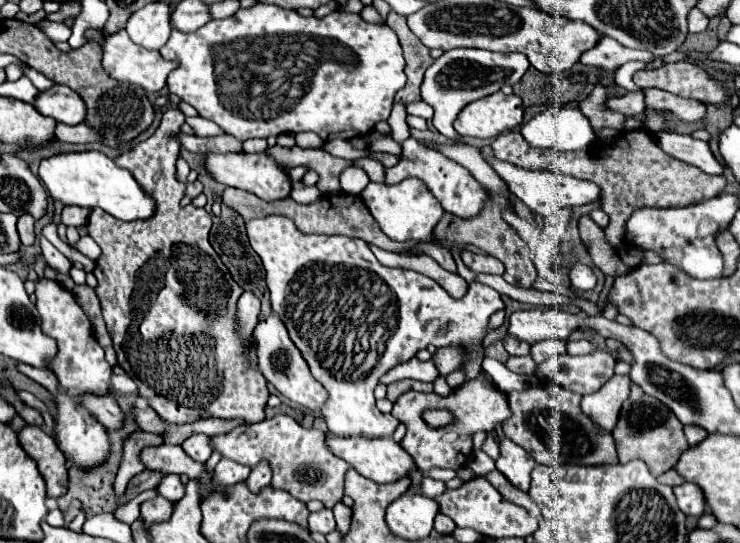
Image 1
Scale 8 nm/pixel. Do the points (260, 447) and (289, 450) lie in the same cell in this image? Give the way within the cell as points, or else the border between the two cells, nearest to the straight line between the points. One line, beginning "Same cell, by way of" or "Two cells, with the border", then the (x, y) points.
Same cell, by way of (273, 437)

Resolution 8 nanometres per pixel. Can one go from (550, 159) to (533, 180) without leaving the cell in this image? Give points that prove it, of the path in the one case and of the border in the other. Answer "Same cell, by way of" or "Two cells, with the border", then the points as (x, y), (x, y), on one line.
Two cells, with the border (494, 156), (517, 167), (524, 167), (530, 170), (547, 170), (560, 173), (561, 175), (570, 175), (577, 179), (592, 181), (600, 189), (599, 200)

